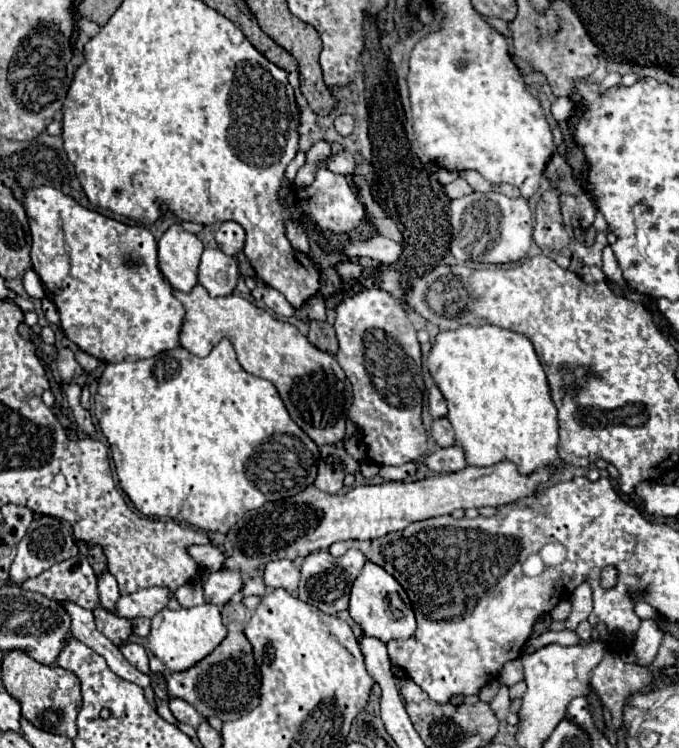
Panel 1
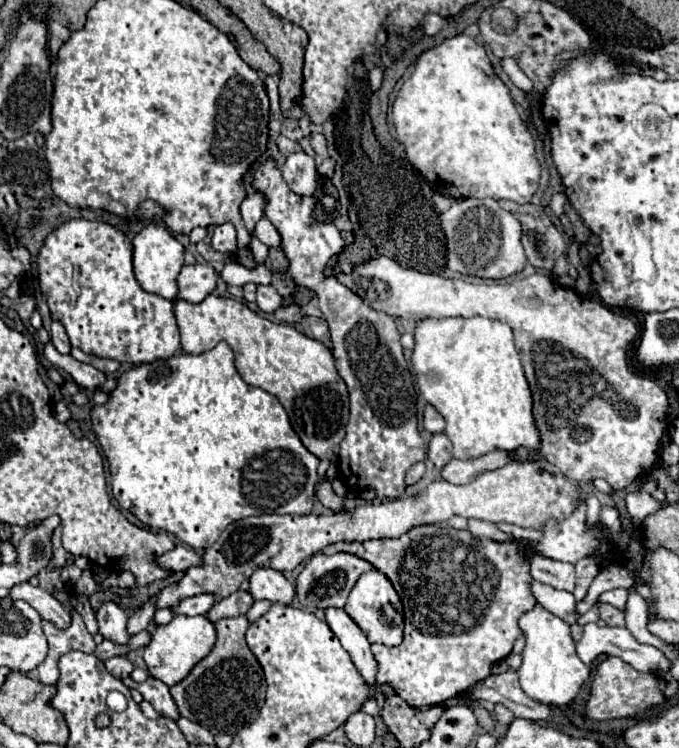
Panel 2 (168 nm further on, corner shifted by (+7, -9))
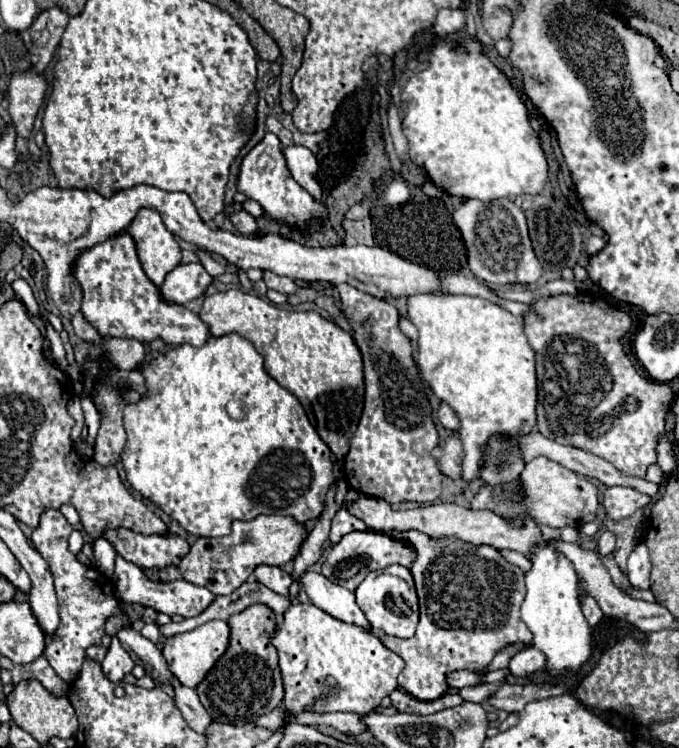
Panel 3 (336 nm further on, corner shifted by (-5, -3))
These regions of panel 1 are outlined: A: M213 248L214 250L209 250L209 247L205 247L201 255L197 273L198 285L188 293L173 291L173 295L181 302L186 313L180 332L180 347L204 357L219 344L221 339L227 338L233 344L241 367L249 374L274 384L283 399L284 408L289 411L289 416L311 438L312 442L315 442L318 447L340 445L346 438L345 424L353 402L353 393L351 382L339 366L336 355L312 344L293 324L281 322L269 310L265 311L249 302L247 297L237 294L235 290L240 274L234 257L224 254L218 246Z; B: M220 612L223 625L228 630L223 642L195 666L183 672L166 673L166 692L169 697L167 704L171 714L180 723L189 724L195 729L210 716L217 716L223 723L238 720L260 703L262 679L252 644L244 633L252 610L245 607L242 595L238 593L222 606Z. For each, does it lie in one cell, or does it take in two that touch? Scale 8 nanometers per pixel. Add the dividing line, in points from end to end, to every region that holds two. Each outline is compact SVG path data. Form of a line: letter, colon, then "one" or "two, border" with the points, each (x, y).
A: two, border (198, 285), (212, 296), (235, 292)
B: two, border (169, 697), (181, 697), (204, 719)

